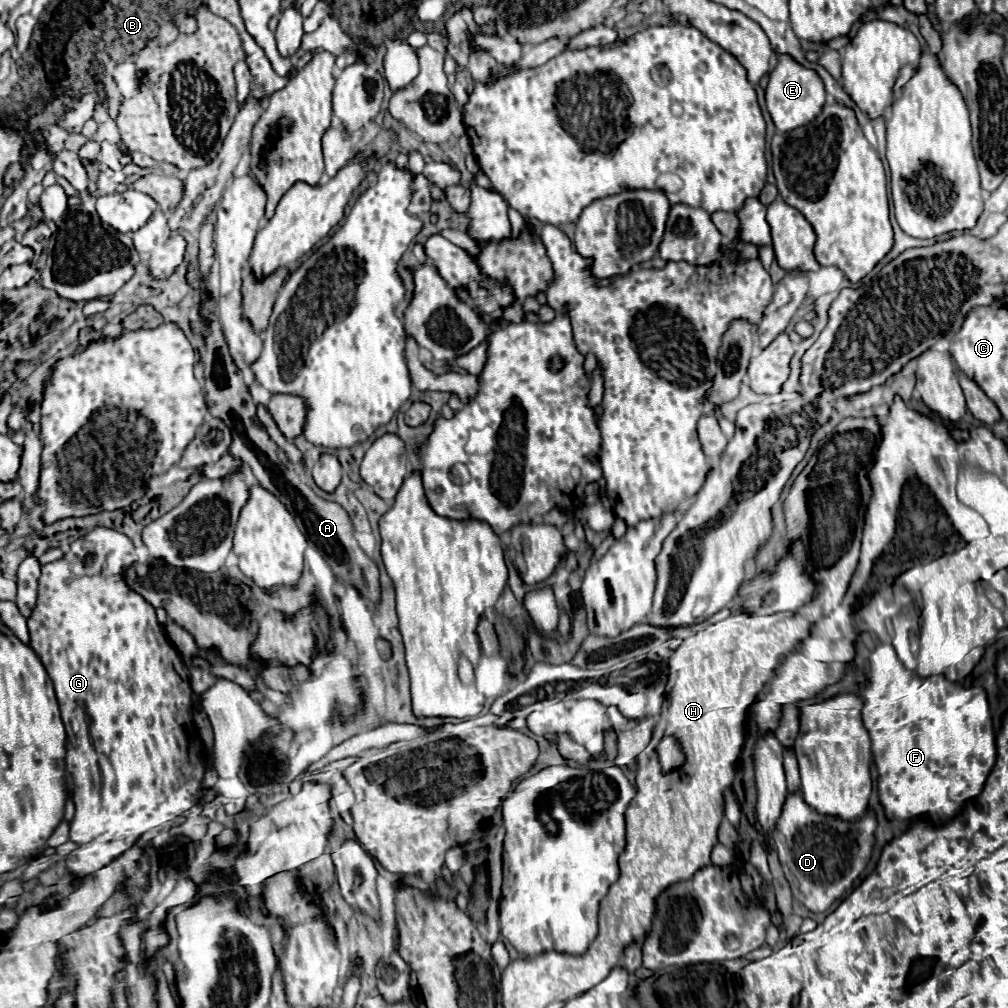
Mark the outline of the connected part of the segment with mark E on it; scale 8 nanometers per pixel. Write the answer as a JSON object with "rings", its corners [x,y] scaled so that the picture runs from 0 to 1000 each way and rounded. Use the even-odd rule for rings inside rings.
{"rings":[[[770,54],[770,65],[766,67],[764,79],[760,85],[760,107],[774,131],[788,129],[788,127],[798,125],[804,119],[808,119],[819,101],[817,95],[819,95],[817,83],[813,79],[813,75],[810,73],[810,69],[798,67],[796,63],[786,60],[786,56]]]}

